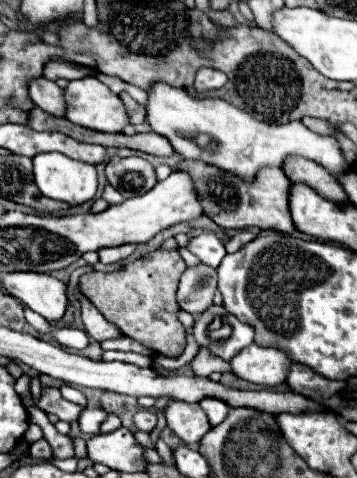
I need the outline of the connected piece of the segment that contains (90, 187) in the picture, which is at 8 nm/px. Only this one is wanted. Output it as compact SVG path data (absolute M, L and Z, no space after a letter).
M41 152L33 158L33 176L37 188L71 206L93 200L97 192L97 172L93 164L71 160L59 152Z

